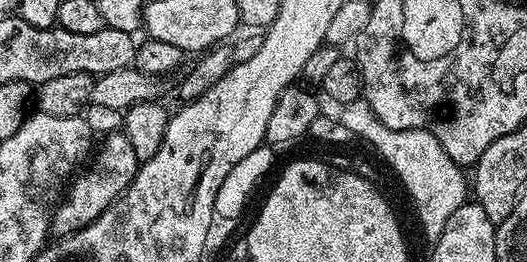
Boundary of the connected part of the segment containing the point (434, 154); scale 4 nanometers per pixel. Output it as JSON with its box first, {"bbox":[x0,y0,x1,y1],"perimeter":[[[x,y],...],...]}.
{"bbox":[340,97,467,240],"perimeter":[[[364,97],[341,104],[340,111],[342,111],[340,120],[344,127],[350,129],[359,140],[363,139],[364,142],[371,143],[386,158],[387,165],[398,174],[399,181],[406,186],[406,191],[410,194],[411,201],[414,202],[418,223],[422,226],[423,233],[427,235],[427,240],[438,239],[440,233],[444,233],[444,225],[448,225],[448,217],[452,217],[452,213],[456,213],[456,209],[460,209],[460,205],[467,202],[467,172],[459,167],[456,161],[452,161],[452,157],[448,157],[448,153],[444,153],[444,145],[440,145],[440,141],[436,141],[436,137],[432,133],[428,133],[424,129],[408,129],[407,131],[388,129],[388,125],[384,125],[374,116]]]}

